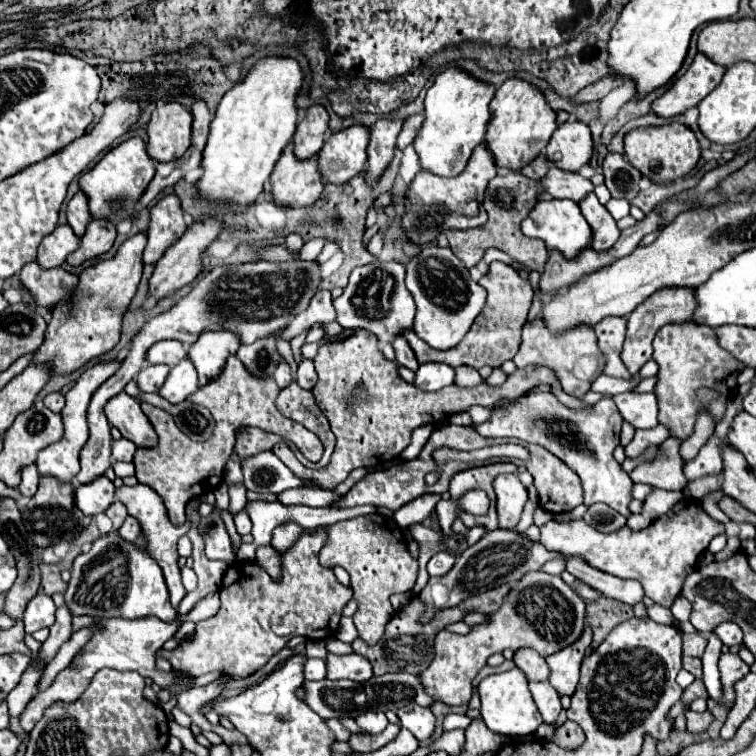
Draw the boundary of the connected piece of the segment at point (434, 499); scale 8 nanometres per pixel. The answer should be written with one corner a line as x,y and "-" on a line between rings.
438,494
419,496
417,500
401,506
401,508
393,514
393,518
395,518
395,522
397,522
401,528
419,524
419,522
423,522
425,518
429,518
429,514
435,510
435,504
437,504
439,500
441,500
441,495

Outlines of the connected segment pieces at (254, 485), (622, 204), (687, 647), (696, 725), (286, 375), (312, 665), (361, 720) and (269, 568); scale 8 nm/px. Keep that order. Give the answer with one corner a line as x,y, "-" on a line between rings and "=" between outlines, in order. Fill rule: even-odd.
271,450
259,452
241,462
243,484
247,490
262,494
280,494
283,490
301,486
299,480
=
609,200
607,204
605,204
605,208
609,210
609,214
615,218
615,220
621,220
623,216
627,216
629,214
629,202
625,202
625,200
=
683,634
683,654
685,656
701,656
705,652
707,638
703,634
=
687,710
687,712
685,712
685,716
687,716
687,732
691,732
691,734
703,732
703,730
711,724
711,714
709,714
709,712
699,714
699,712
=
281,364
281,366
277,366
277,370
275,370
273,376
275,376
279,388
285,388
285,386
289,386
289,384
293,382
293,376
291,376
291,368
289,368
289,364
=
305,658
307,662
303,664
303,674
305,674
305,680
321,680
325,678
325,660
319,660
319,658
=
365,712
365,714
359,714
357,718
357,724
367,730
369,734
379,734
385,730
385,726
389,724
387,722
387,716
383,712
=
267,544
267,546
259,546
257,548
257,566
261,566
269,576
271,580
281,580
281,556
277,552
273,552
273,548

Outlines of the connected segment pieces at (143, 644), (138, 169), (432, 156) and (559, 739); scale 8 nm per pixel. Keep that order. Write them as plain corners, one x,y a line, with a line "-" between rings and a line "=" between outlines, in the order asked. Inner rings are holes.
99,618
99,620
95,620
95,632
93,632
91,640
81,648
81,652
71,660
71,664
55,676
53,684
47,690
43,690
41,694
37,694
37,698
33,698
33,702
29,702
29,708
25,708
25,714
21,716
22,728
30,733
35,724
43,718
43,712
49,706
53,706
55,702
65,702
65,704
77,702
81,698
81,694
85,692
85,686
89,686
95,672
101,668
115,668
121,672
137,670
143,678
151,678
159,688
167,688
171,692
189,690
193,684
193,678
189,682
189,678
185,678
181,674
161,672
155,666
155,652
175,632
177,632
177,620
171,624
165,624
159,618
141,618
141,620
=
133,136
109,150
103,160
95,164
93,170
79,178
79,188
89,198
89,214
95,220
109,220
111,224
119,224
121,220
131,220
137,214
137,202
143,196
147,184
155,174
155,162
149,158
145,150
145,142
139,136
=
447,68
437,76
435,84
427,90
425,122
413,142
423,170
447,178
465,170
473,148
483,142
485,126
489,122
489,102
493,94
495,88
491,84
483,84
457,68
=
565,722
555,732
555,744
561,748
577,748
583,742
583,730
575,722

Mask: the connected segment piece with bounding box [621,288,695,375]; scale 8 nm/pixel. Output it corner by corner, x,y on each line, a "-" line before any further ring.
691,288
689,290
659,290
657,294
653,294
653,298
647,298
641,306
637,306
637,310
633,310
627,318
627,338
621,352
621,360
627,366
627,370
634,375
640,371
645,362
651,360
651,352
653,352
651,342
661,326
687,320
693,314
693,310
695,310
695,302
693,302

